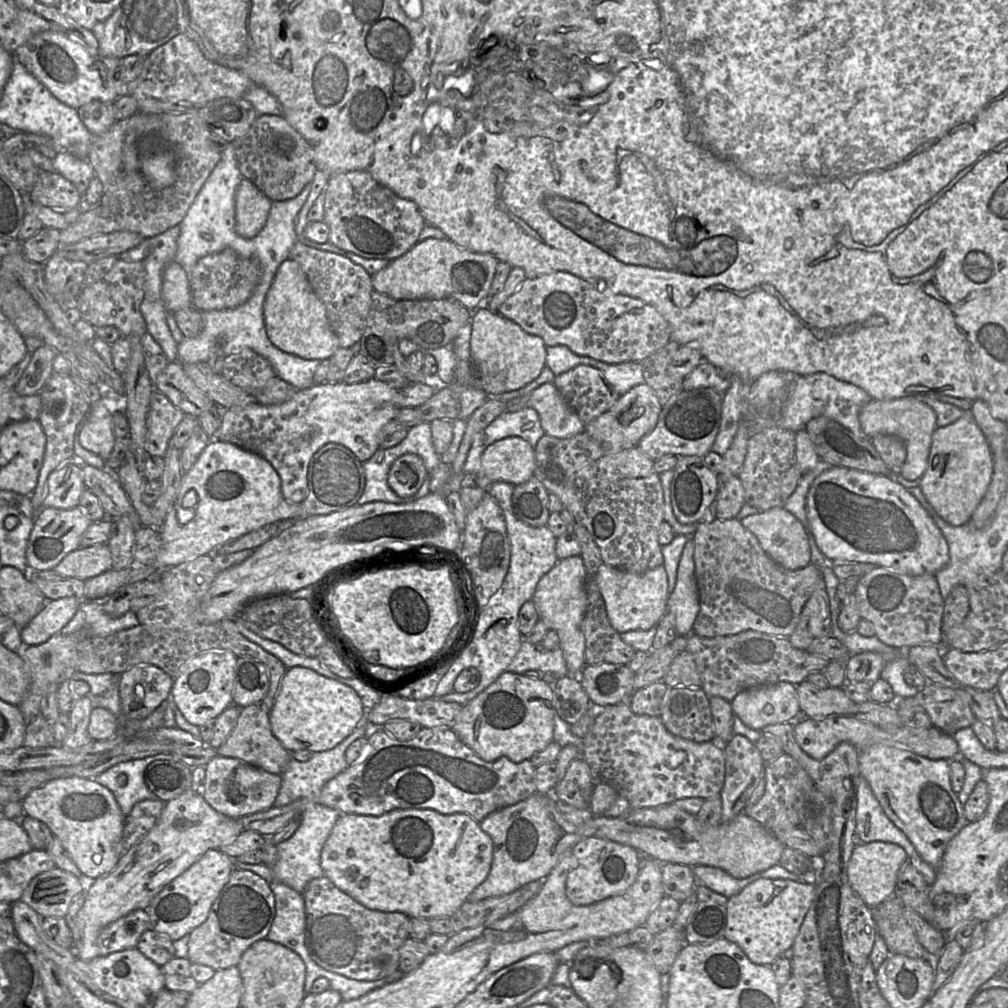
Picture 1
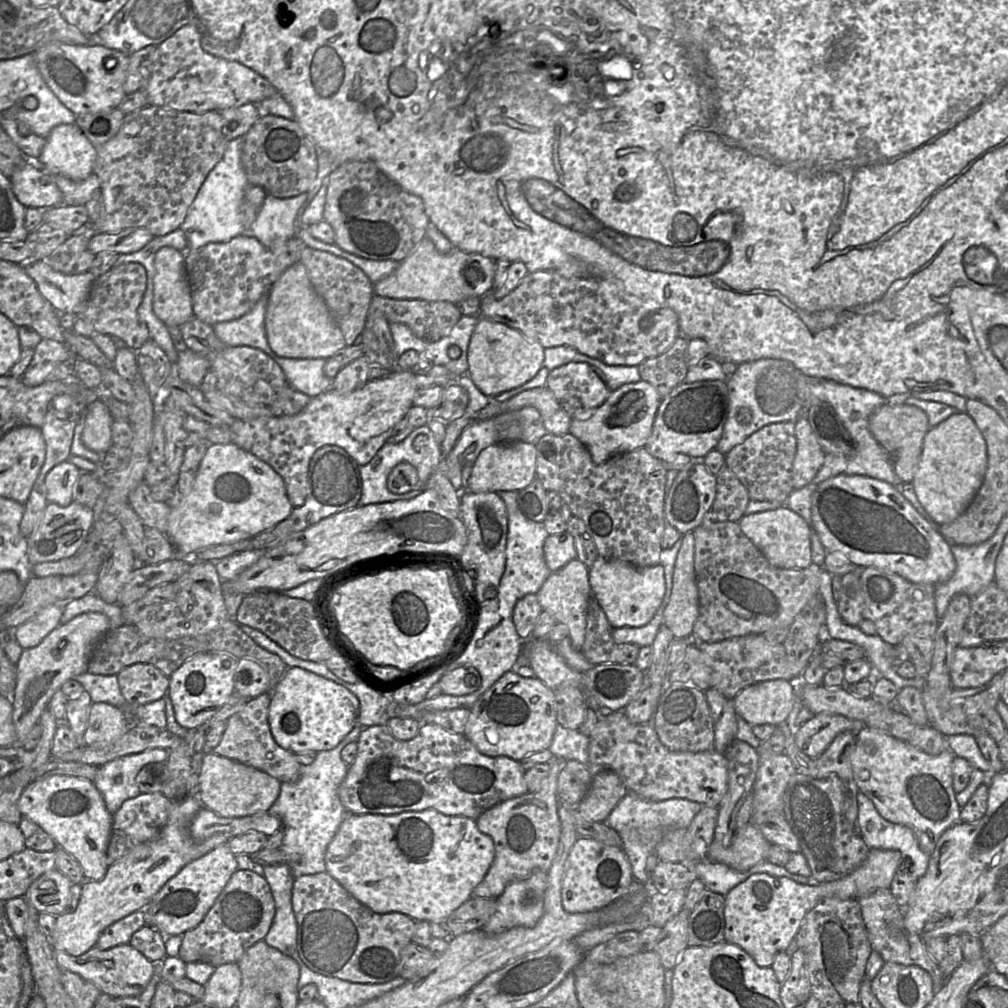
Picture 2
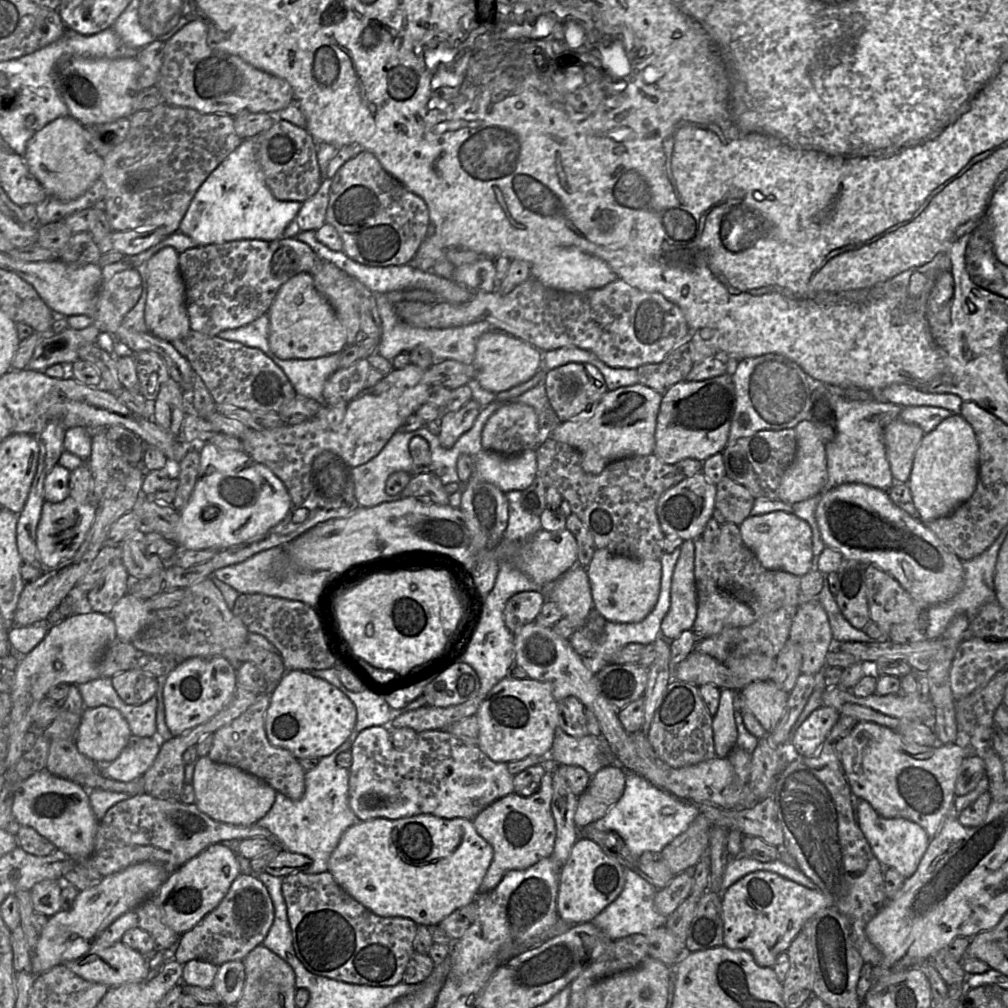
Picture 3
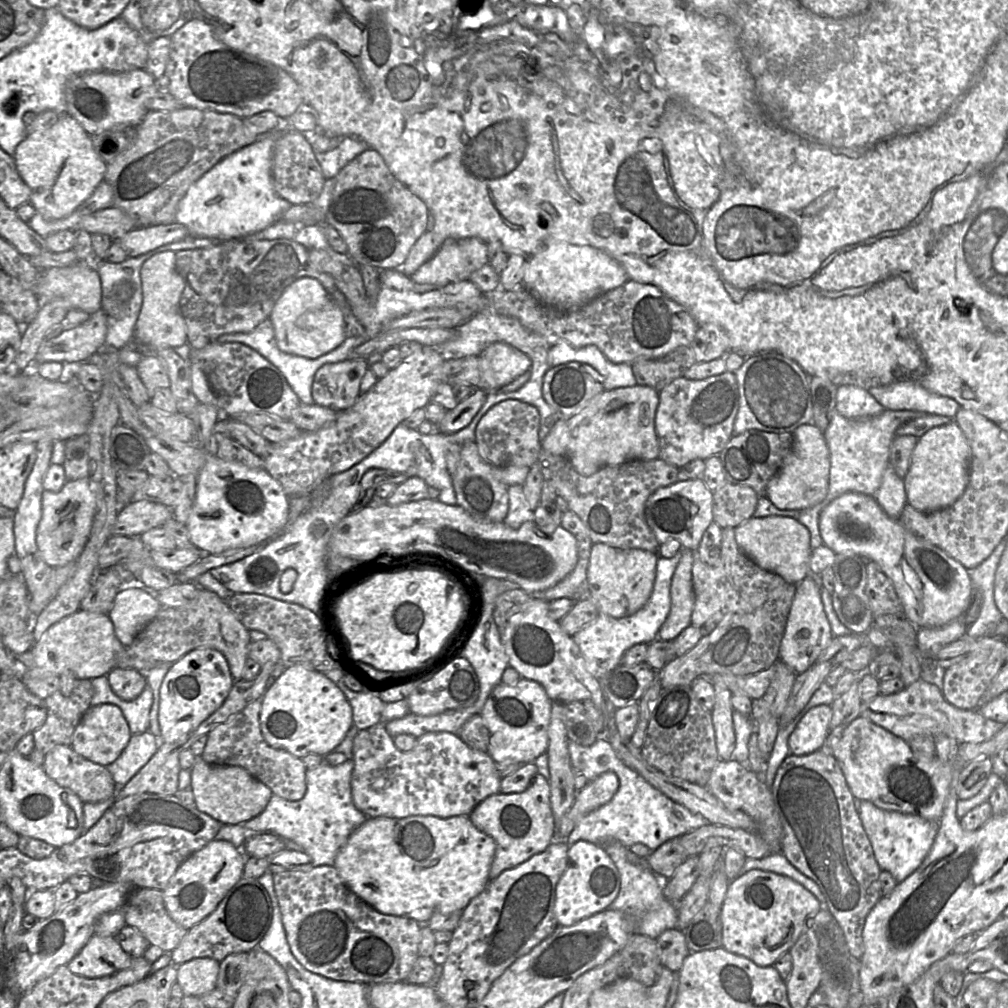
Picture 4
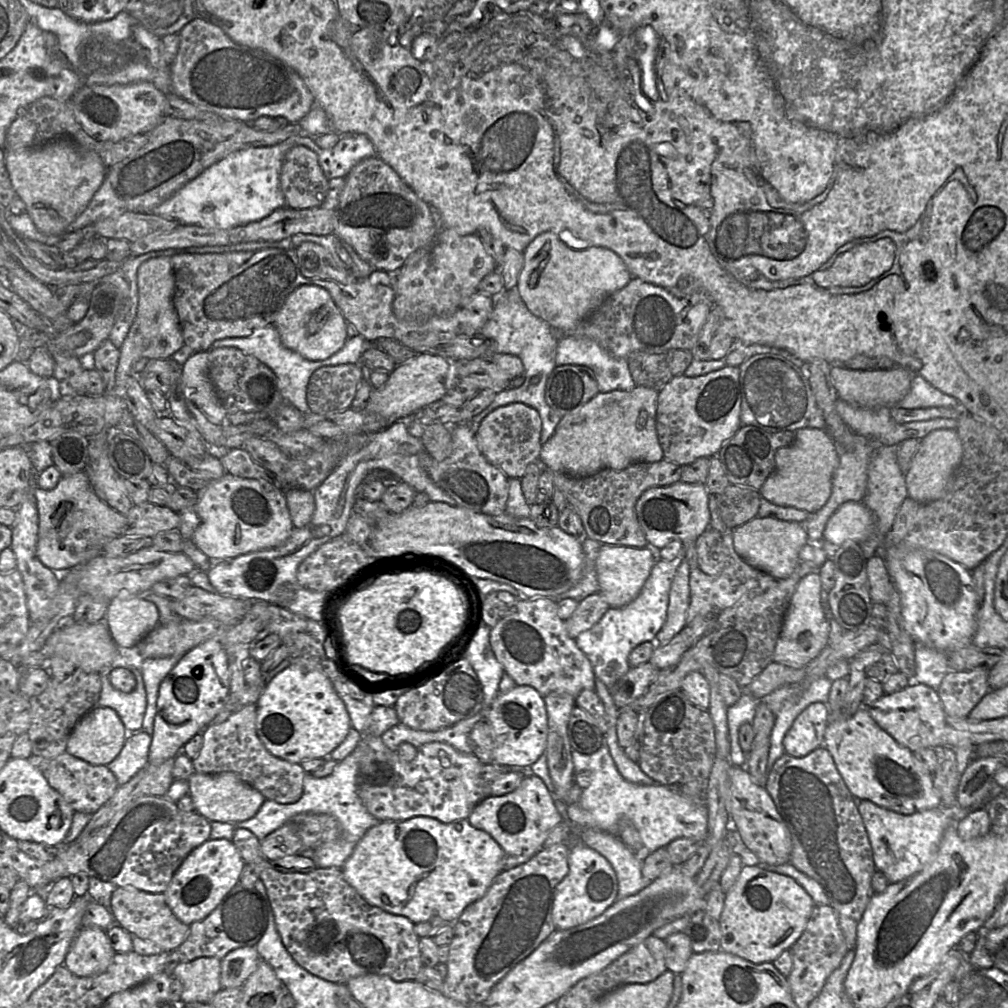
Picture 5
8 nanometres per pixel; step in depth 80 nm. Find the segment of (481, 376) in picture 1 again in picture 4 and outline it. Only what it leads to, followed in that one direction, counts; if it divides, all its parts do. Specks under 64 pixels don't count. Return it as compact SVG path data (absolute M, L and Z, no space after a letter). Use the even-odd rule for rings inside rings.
M502 342L490 344L479 356L483 387L487 392L509 384L531 367L526 354Z

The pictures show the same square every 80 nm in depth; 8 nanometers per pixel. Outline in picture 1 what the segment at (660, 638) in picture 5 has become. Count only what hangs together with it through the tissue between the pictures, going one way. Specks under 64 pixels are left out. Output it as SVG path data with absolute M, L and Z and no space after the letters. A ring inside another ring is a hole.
M692 537L688 539L682 551L676 585L668 598L667 612L674 615L679 636L687 636L693 632L693 625L699 613L699 590L695 575Z

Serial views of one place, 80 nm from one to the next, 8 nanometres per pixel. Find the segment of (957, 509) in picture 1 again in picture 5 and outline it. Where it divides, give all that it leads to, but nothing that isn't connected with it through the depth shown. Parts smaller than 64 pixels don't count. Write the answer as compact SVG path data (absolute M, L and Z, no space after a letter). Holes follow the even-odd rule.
M937 429L920 440L910 468L905 476L908 497L919 503L927 503L942 498L947 485L961 463L963 447L957 429Z

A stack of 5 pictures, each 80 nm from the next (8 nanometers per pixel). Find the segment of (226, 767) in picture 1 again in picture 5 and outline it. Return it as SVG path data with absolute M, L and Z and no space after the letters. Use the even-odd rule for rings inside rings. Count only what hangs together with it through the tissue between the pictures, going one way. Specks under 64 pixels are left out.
M194 772L189 779L189 785L194 811L200 813L209 821L237 824L249 820L257 814L266 800L261 792L245 783L234 772L218 774Z

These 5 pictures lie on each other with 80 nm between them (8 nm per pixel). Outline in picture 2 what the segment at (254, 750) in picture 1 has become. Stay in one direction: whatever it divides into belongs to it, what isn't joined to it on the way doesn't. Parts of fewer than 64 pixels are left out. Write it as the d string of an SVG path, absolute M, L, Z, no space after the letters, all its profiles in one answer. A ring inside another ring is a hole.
M265 692L250 699L241 711L230 717L223 737L213 753L263 771L281 783L294 783L299 779L301 765L295 754L280 747L272 736L268 721L271 700L272 693Z

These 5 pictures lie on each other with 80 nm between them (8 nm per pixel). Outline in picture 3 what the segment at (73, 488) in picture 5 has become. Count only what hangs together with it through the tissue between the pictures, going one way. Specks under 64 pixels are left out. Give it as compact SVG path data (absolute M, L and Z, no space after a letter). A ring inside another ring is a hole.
M72 496L59 503L44 502L37 527L36 546L39 560L46 569L56 567L77 553L93 524L96 511L96 504L92 501L79 502Z

